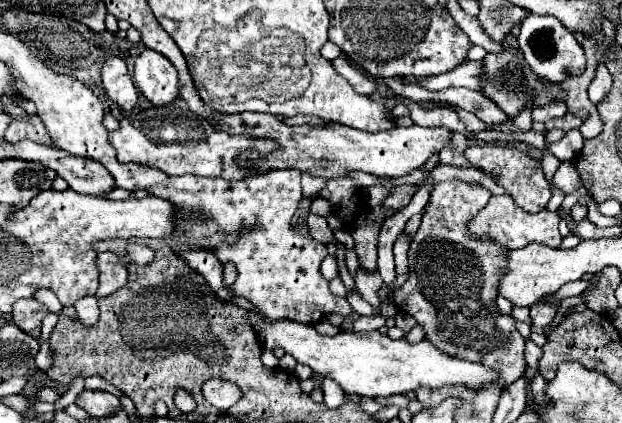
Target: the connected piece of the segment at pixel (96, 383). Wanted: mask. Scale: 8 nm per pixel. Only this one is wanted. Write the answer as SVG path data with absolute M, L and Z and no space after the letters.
M93 375L91 377L87 377L84 380L84 387L86 390L100 390L109 392L117 397L121 397L123 393L115 388L111 383L105 381L99 375Z

